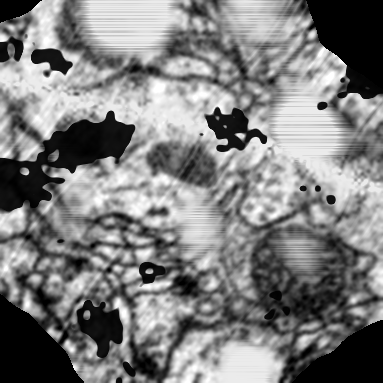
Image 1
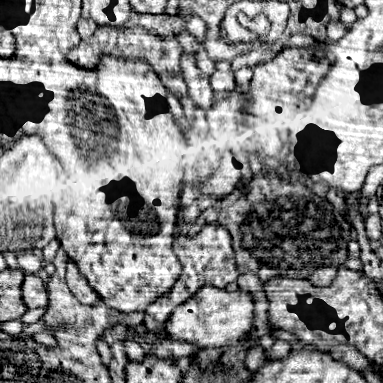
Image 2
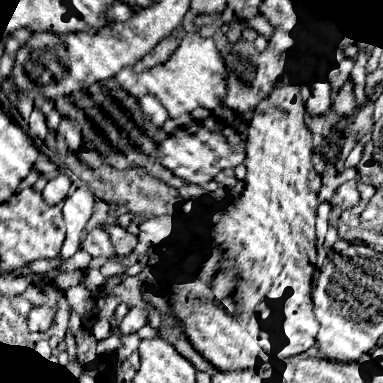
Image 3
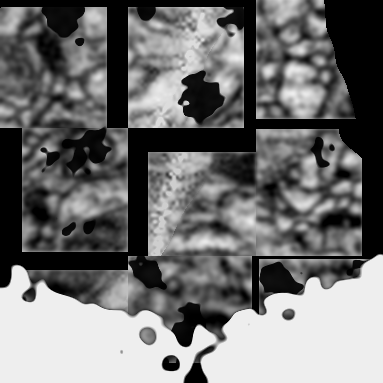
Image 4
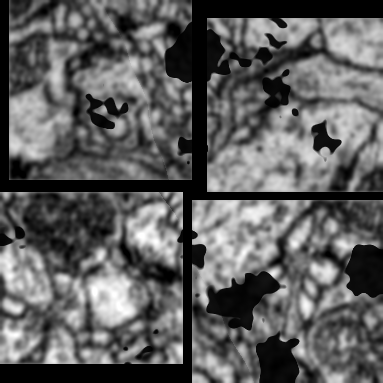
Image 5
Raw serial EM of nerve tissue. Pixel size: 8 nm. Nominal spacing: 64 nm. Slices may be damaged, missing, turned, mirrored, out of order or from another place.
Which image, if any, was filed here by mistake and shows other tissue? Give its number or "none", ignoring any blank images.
none

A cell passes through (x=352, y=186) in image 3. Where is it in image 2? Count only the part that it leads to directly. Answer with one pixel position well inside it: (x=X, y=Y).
(x=34, y=294)

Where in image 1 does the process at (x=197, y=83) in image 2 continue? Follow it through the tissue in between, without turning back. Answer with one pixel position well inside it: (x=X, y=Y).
(x=123, y=254)

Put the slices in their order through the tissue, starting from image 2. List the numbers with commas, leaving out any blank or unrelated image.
2, 1, 5, 3, 4

